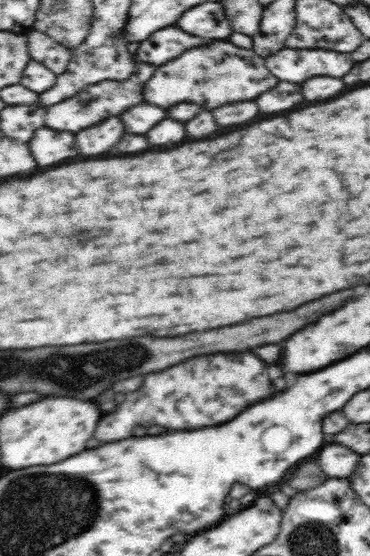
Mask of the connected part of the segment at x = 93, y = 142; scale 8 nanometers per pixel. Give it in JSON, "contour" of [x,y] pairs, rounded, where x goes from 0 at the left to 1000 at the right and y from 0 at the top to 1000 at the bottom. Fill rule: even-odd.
{"contour":[[[300,210],[268,225],[251,225],[241,232],[224,232],[219,239],[203,243],[214,279],[251,282],[251,279],[278,279],[295,275],[332,246],[338,232],[322,210]]]}

